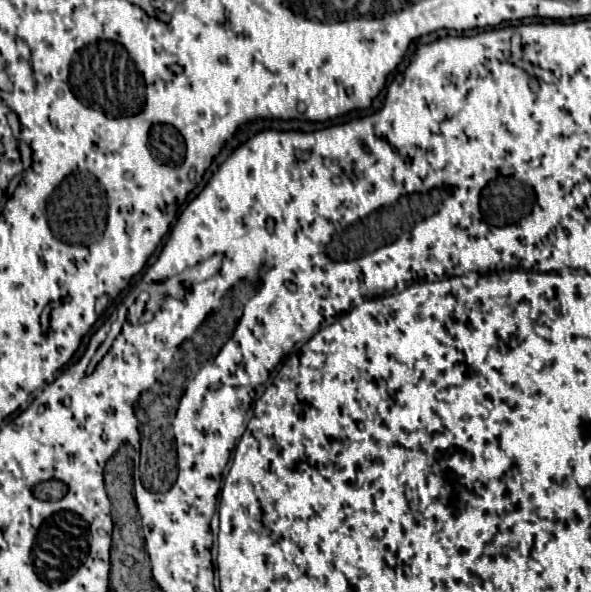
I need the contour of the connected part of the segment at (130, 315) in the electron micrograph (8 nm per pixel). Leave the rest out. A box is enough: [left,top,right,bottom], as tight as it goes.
[127,292,150,323]

